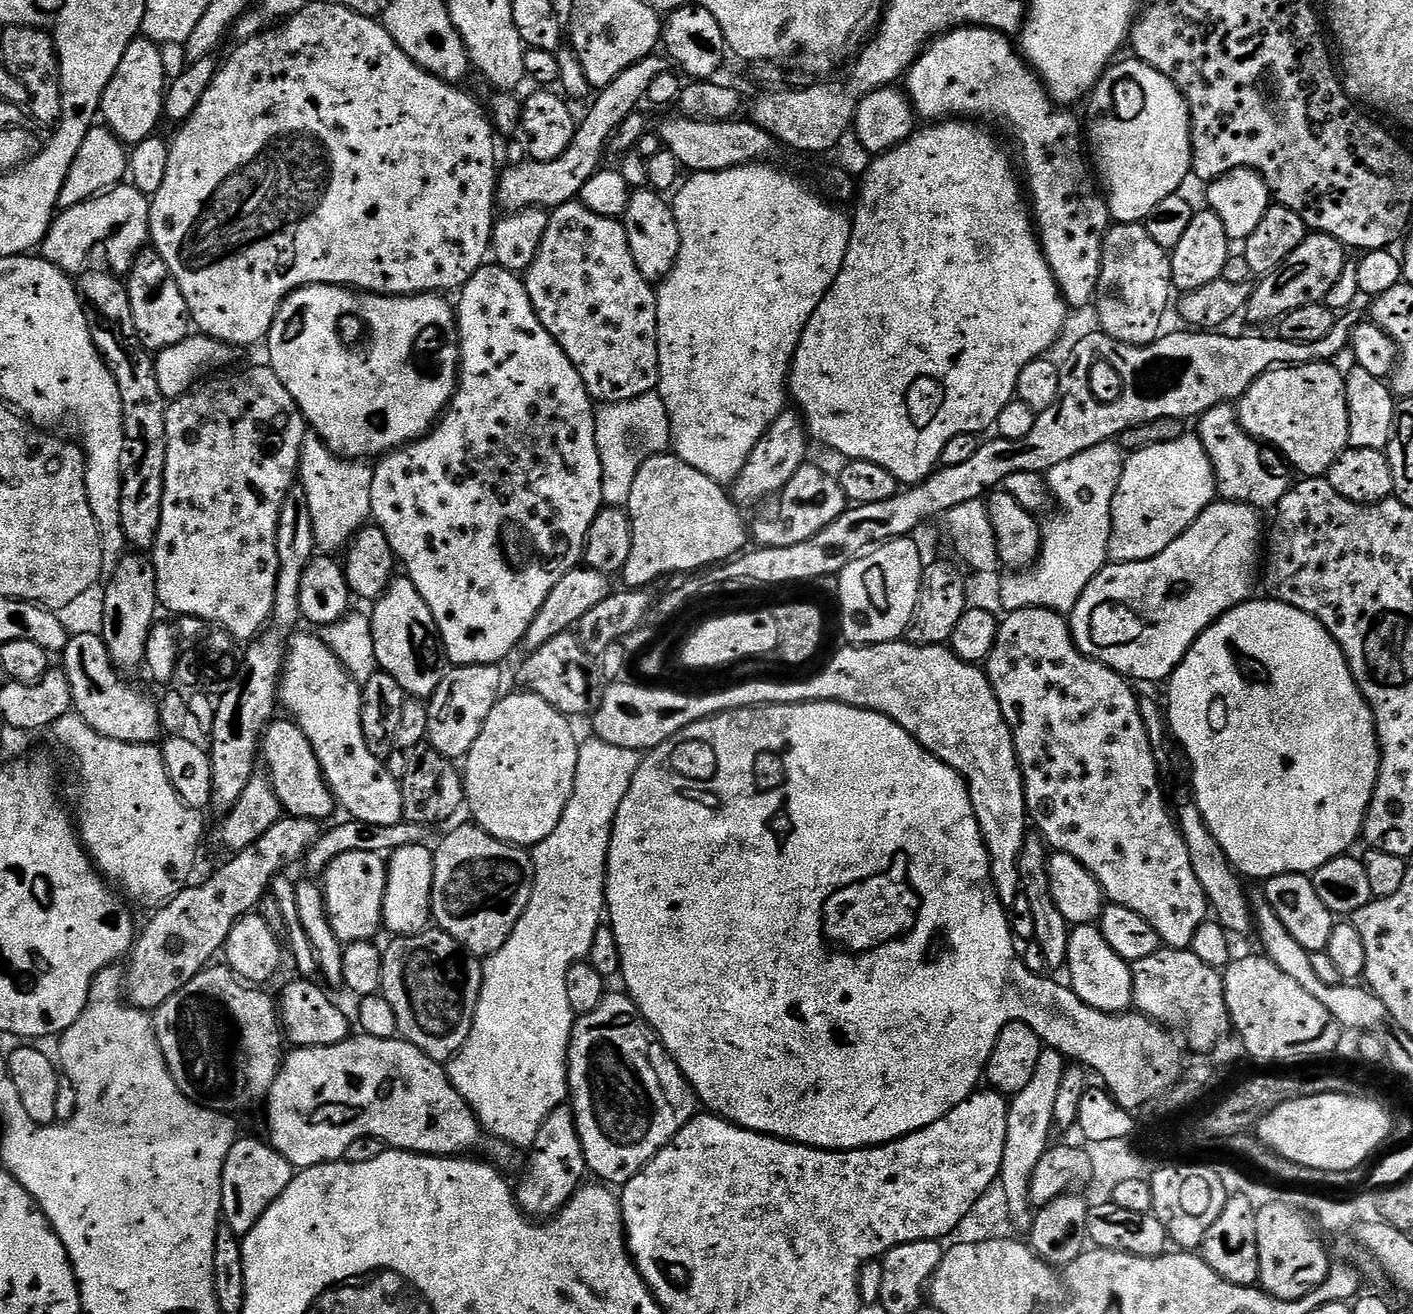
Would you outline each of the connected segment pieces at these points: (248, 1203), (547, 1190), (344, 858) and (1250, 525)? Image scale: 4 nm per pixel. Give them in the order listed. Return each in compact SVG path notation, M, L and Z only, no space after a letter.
M237 1139L222 1170L222 1220L241 1238L248 1235L262 1214L282 1195L294 1175L290 1161L282 1158L271 1143L261 1140Z
M561 1106L553 1110L527 1156L528 1177L521 1188L515 1189L516 1202L530 1218L551 1218L571 1200L576 1189L581 1187L583 1180L580 1179L588 1172L588 1163L576 1129L576 1115L571 1107Z
M344 852L322 873L326 914L340 943L347 946L363 940L375 941L382 932L382 906L386 898L388 866L375 852Z
M1213 502L1184 533L1178 538L1174 538L1174 542L1170 542L1170 546L1166 546L1166 550L1162 550L1162 554L1158 554L1154 558L1143 560L1142 562L1130 562L1129 564L1109 562L1105 564L1104 569L1090 582L1090 586L1086 586L1086 590L1082 590L1082 598L1078 598L1074 610L1070 613L1072 637L1080 653L1082 653L1083 656L1089 656L1092 660L1097 660L1099 664L1105 664L1107 668L1113 668L1119 676L1125 677L1132 682L1137 682L1136 680L1150 680L1150 682L1167 680L1168 677L1171 676L1173 670L1184 661L1192 643L1194 643L1218 617L1230 611L1231 608L1236 608L1239 604L1243 604L1245 600L1253 595L1252 587L1254 587L1255 584L1257 587L1258 569L1262 564L1260 516L1261 513L1257 511L1257 509L1250 507L1249 504Z

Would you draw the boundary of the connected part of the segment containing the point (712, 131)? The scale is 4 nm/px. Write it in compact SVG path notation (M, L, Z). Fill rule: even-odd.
M675 114L669 120L664 120L658 127L658 135L665 149L689 173L725 172L743 164L768 158L778 141L766 130L762 130L751 119L733 118L731 120L690 120L683 115Z

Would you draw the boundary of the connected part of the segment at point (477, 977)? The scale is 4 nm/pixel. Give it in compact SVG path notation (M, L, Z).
M425 930L416 936L398 936L389 948L383 949L382 982L380 992L390 1002L394 1018L398 1018L398 1033L409 1040L422 1054L447 1062L462 1050L472 1029L472 1019L478 1006L484 969L477 957L465 952L450 934L439 930Z

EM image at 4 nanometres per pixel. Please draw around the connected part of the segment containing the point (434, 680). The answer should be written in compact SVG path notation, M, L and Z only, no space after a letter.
M396 578L384 595L375 601L373 608L376 609L370 612L370 619L379 671L395 678L398 686L402 686L409 697L430 698L450 668L450 661L444 654L444 644L440 640L440 631L434 622L434 614L430 614L430 606L426 606L412 580Z

